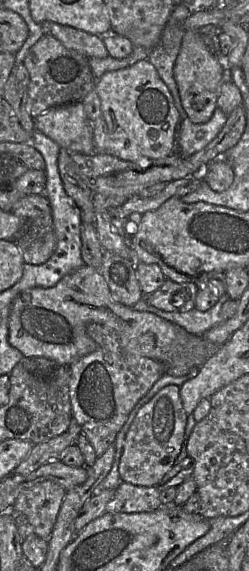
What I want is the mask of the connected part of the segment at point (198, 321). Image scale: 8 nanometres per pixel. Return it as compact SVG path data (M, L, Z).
M227 295L221 296L219 302L207 311L194 308L187 312L166 312L150 305L145 298L138 301L132 308L153 313L184 328L189 333L202 336L206 331L226 320L221 314L221 308L223 303L229 299L231 298Z

